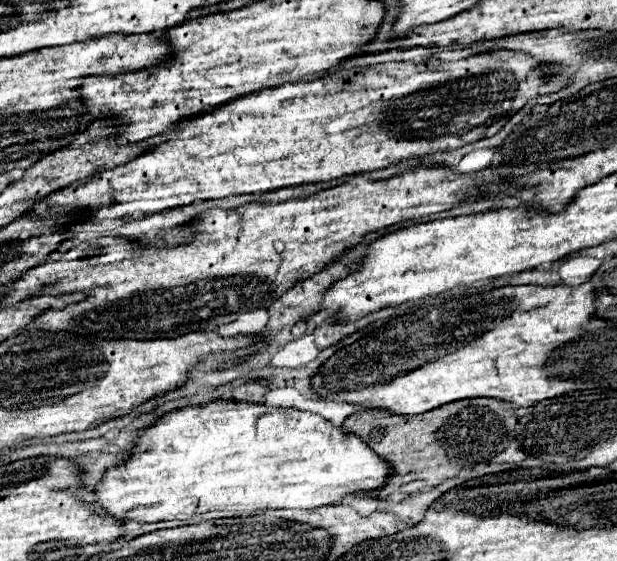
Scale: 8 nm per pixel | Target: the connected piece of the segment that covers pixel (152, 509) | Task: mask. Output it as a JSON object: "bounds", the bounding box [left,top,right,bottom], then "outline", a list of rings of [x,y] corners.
{"bounds":[93,400,391,522],"outline":[[[211,400],[205,406],[185,406],[171,410],[169,414],[161,416],[155,424],[139,430],[139,438],[135,446],[129,452],[129,458],[123,464],[111,466],[105,470],[101,482],[95,484],[93,498],[95,504],[103,508],[107,516],[113,516],[117,520],[135,520],[135,522],[161,522],[161,520],[179,520],[187,522],[191,518],[197,518],[205,514],[207,510],[239,510],[239,512],[255,512],[255,510],[265,510],[265,508],[317,508],[325,504],[337,502],[341,496],[349,494],[359,494],[367,490],[375,490],[385,484],[385,478],[391,474],[389,464],[383,462],[373,450],[367,450],[367,446],[353,434],[345,434],[341,428],[335,428],[329,420],[323,416],[317,416],[313,412],[301,412],[293,408],[275,408],[267,404],[257,404],[257,402],[247,402],[247,400]]]}

